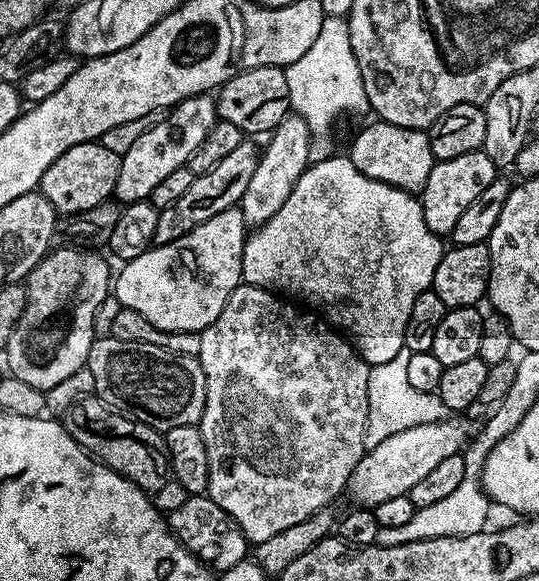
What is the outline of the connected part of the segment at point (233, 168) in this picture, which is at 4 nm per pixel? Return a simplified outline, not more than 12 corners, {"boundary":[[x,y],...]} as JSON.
{"boundary":[[242,140],[159,210],[153,246],[240,203],[261,158]]}

